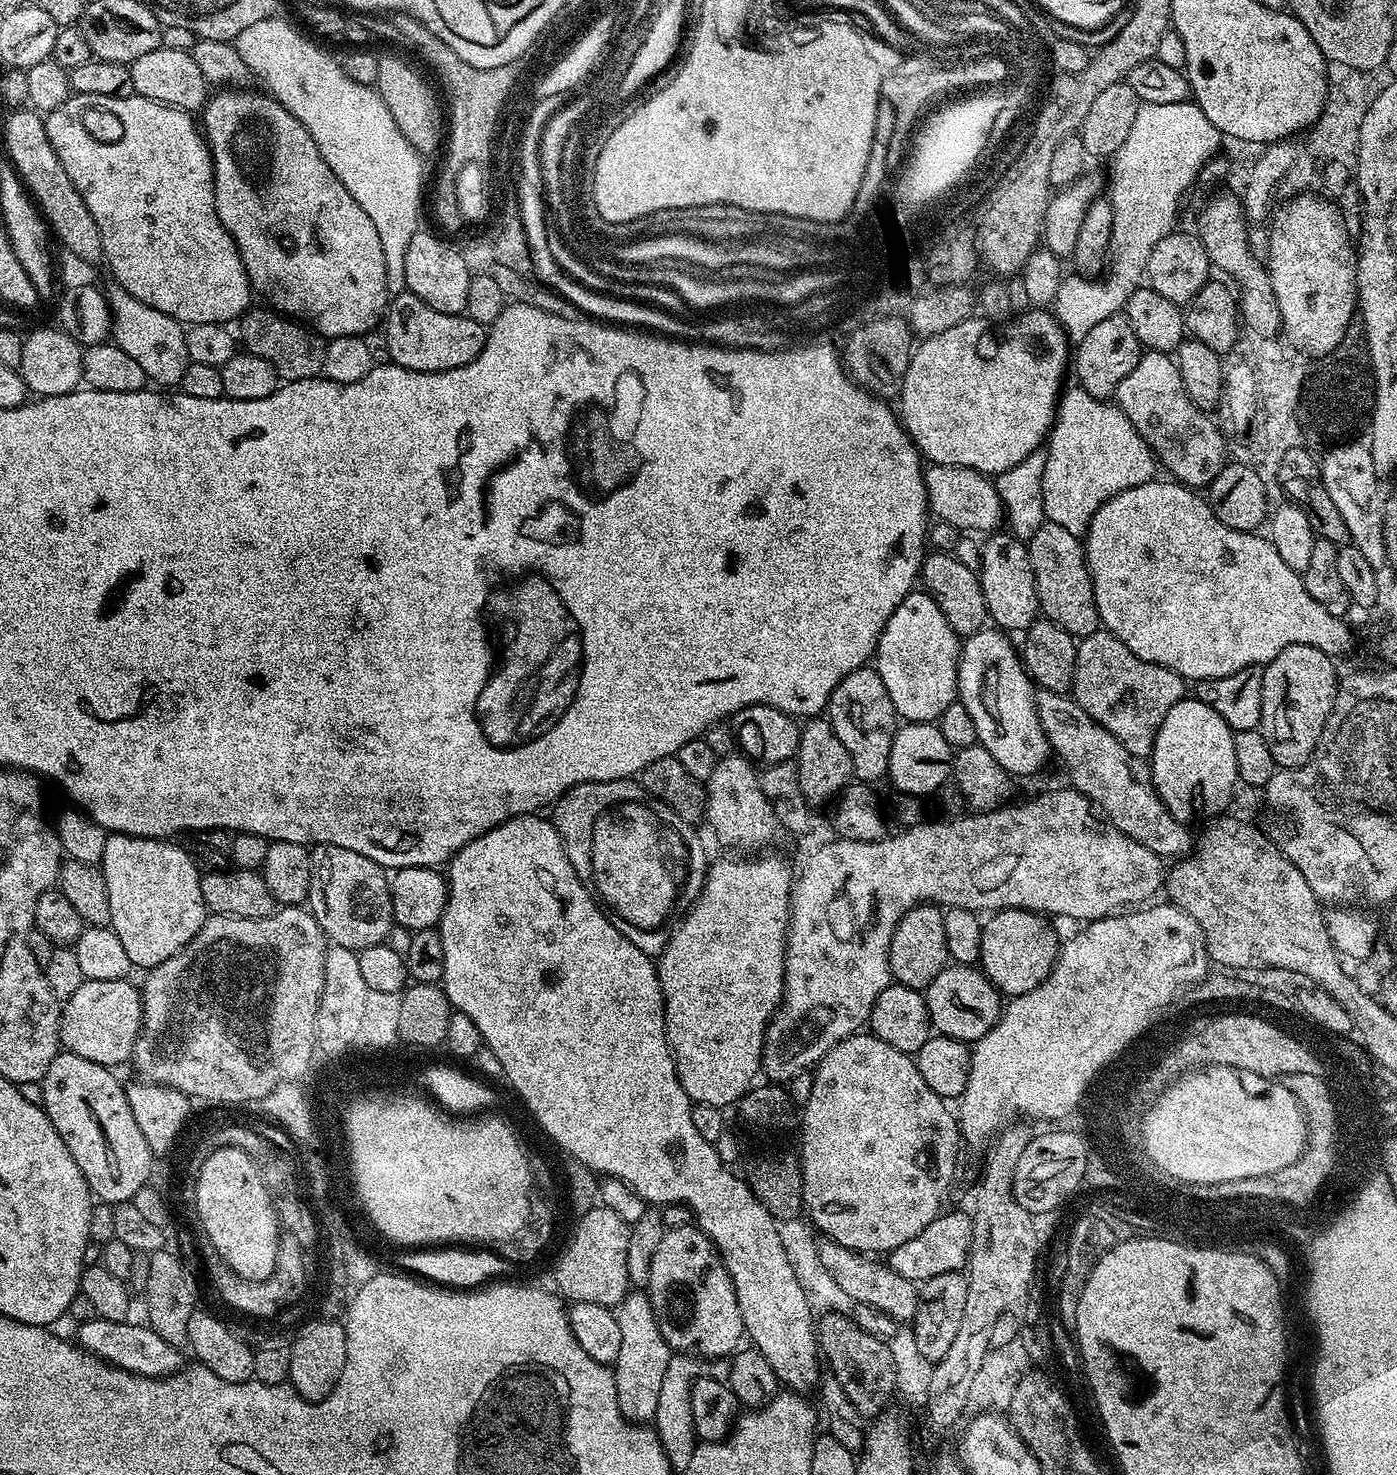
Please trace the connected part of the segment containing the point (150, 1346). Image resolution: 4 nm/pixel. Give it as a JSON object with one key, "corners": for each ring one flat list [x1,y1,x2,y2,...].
{"corners":[[99,1318,79,1325,75,1330,75,1339,81,1348,90,1355,104,1360,113,1368,121,1368,132,1372,135,1376,171,1376,172,1373,180,1371,181,1349,175,1344,158,1338,158,1334,147,1323,132,1324,128,1320,110,1322]]}

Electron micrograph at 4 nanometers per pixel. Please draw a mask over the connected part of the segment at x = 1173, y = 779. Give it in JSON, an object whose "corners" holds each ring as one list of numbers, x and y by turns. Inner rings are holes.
{"corners":[[1195,698,1178,701,1170,710,1170,714,1166,714,1158,730,1158,738,1152,747,1150,767,1152,781,1162,802,1168,807,1170,814,1178,818,1178,822,1192,826,1195,825,1195,820,1207,821,1209,818,1219,817,1227,809,1232,800,1232,792,1238,785,1232,734,1232,727,1222,718,1222,714,1210,710,1210,706,1206,706,1201,700]]}

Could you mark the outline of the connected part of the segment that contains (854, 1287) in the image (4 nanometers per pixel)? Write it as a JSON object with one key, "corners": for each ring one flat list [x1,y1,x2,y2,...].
{"corners":[[824,1238,819,1241,818,1245,823,1265,834,1276,834,1280,838,1282,843,1295,848,1300,852,1299,853,1305,874,1306,878,1310,890,1314,890,1318,894,1318,898,1322,904,1322,904,1320,912,1322,914,1320,920,1297,917,1285,913,1280,902,1278,902,1274,898,1274,888,1267,887,1263,880,1261,879,1264,876,1261,879,1259,863,1252,855,1252,846,1246,838,1246,838,1242,833,1240]]}

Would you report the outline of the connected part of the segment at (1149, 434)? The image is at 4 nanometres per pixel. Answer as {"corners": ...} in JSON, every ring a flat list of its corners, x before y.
{"corners":[[1145,351,1138,366,1118,382,1114,403,1130,418,1134,430,1148,443,1171,479,1193,490,1204,490,1224,469,1225,440,1217,421,1186,394,1182,374,1169,353]]}

